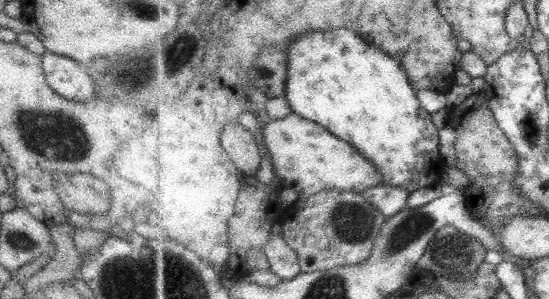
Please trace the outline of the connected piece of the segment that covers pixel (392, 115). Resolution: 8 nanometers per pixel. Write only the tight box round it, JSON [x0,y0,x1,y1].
[285,28,448,192]

